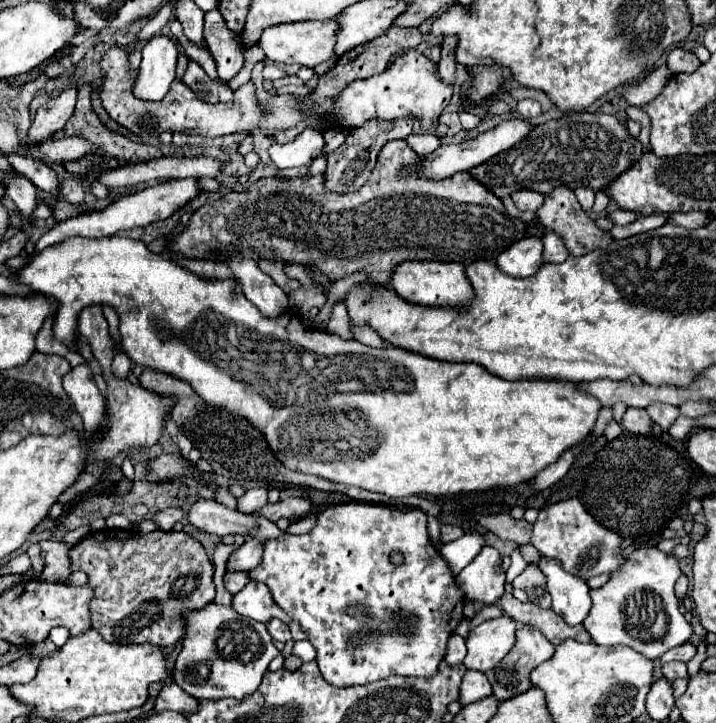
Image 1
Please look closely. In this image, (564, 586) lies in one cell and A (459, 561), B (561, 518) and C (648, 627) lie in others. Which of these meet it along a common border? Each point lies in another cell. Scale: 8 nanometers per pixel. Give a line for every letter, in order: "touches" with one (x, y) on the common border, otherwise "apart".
A: apart
B: touches (564, 567)
C: touches (590, 606)

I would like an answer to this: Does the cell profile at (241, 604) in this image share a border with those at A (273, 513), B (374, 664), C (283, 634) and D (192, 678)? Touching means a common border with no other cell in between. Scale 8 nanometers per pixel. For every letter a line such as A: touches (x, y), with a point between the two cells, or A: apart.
A: apart
B: touches (273, 597)
C: touches (279, 620)
D: touches (246, 616)

